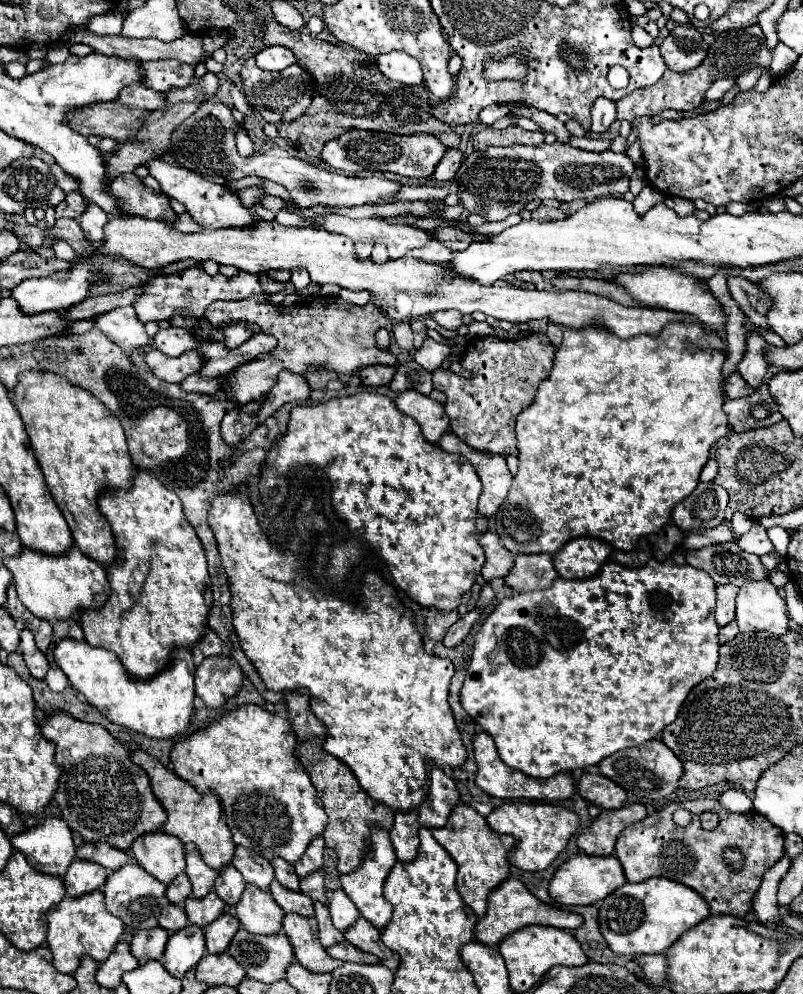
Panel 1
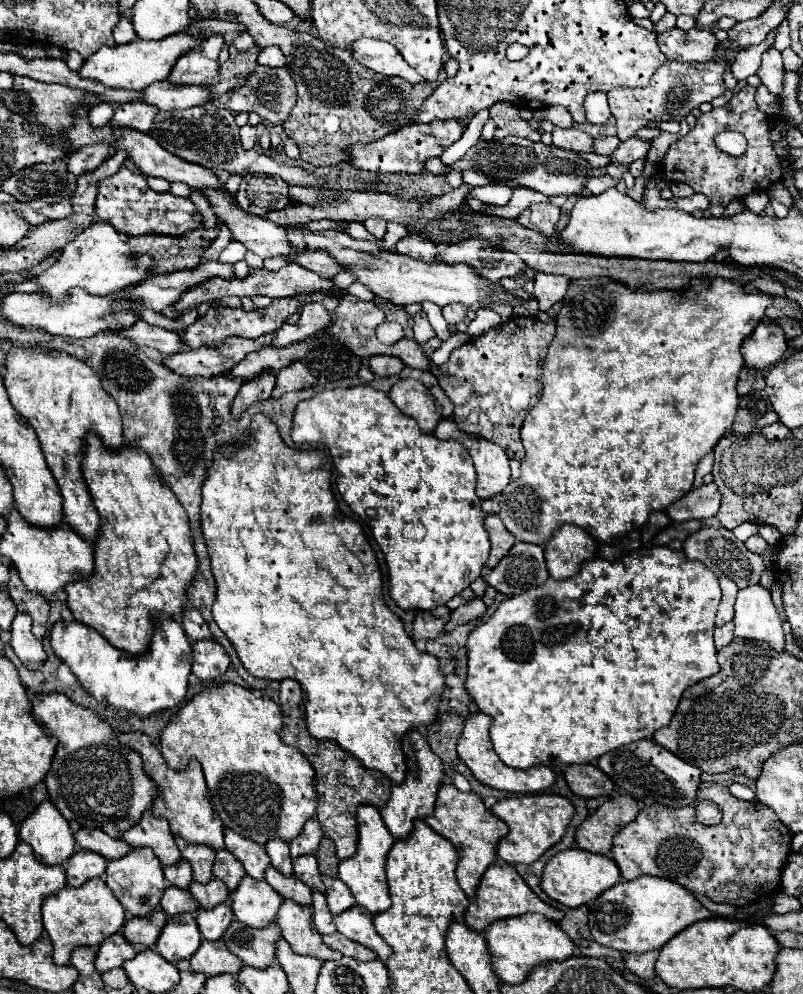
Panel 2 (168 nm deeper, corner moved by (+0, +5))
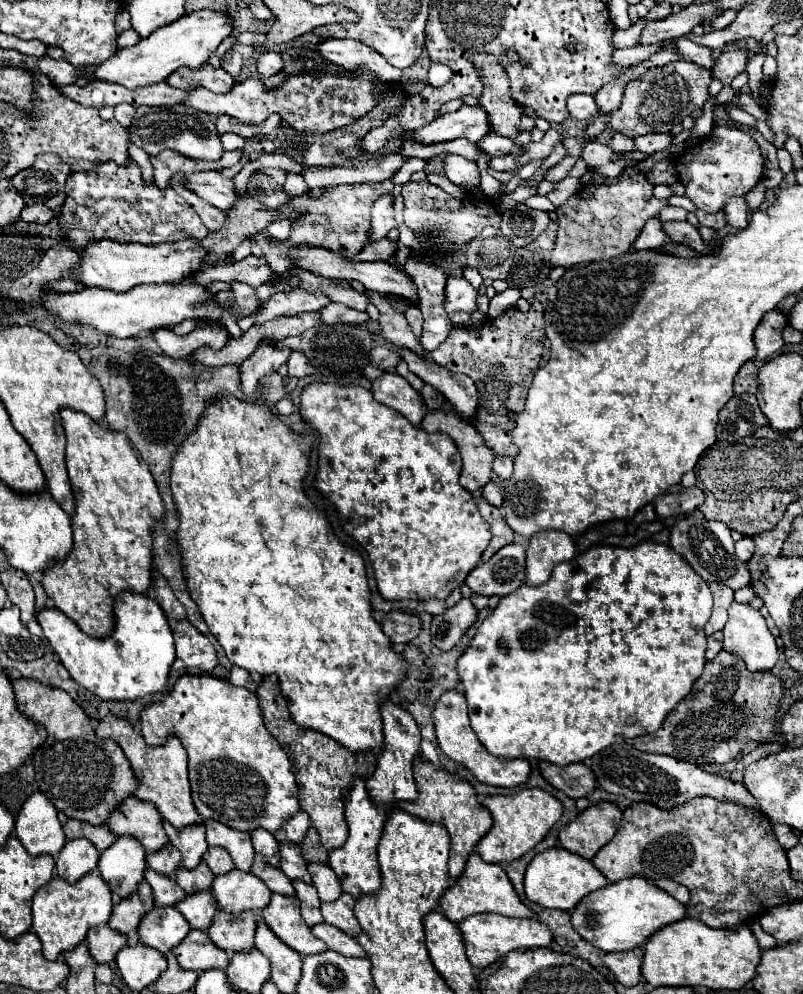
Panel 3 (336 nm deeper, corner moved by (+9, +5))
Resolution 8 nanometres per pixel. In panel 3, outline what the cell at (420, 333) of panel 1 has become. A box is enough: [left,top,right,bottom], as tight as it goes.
[404,306,422,336]

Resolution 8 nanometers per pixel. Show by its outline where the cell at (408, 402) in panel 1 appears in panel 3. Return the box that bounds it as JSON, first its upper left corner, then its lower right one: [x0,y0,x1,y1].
[372,372,428,426]

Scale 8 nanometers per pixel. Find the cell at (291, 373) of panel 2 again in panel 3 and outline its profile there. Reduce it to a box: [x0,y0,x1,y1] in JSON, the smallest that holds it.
[288,350,316,378]

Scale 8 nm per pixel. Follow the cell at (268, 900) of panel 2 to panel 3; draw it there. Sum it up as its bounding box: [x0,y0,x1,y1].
[212,870,270,914]

